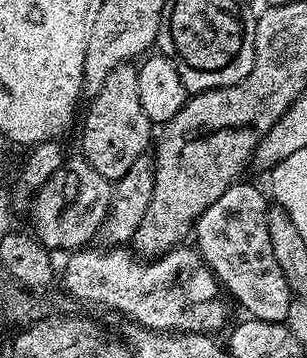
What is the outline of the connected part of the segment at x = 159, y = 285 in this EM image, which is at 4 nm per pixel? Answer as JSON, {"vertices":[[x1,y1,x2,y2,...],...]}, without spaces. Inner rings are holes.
{"vertices":[[89,246,77,250,65,264,65,288,77,300,85,304,102,304,113,312,122,312,133,319,134,325,150,328,156,332,201,332,217,334,225,324,225,304,217,297,219,284,208,264,201,259,200,252,193,246,178,246,165,256,138,258,128,247,109,246,102,250]]}

